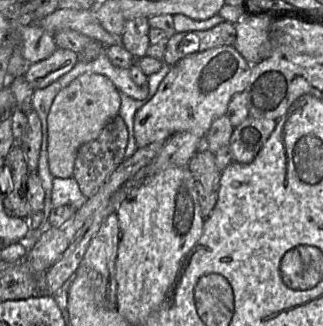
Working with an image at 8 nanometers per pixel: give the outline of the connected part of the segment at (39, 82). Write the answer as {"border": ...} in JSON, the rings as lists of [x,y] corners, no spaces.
{"border":[[[57,48],[47,59],[30,64],[25,78],[34,90],[43,89],[68,73],[78,62],[77,53]]]}

